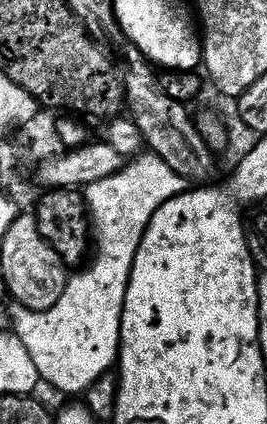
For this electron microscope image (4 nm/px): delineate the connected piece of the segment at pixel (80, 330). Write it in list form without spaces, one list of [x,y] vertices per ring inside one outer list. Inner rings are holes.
[[[139,153],[129,161],[123,162],[122,168],[116,173],[112,173],[108,177],[100,177],[100,181],[92,181],[84,189],[84,198],[86,200],[86,209],[88,218],[92,228],[92,259],[94,255],[94,263],[87,262],[81,269],[69,276],[64,285],[64,293],[60,293],[60,297],[56,301],[56,305],[52,305],[46,311],[41,312],[37,316],[39,327],[38,336],[33,340],[29,340],[30,356],[32,361],[38,365],[38,374],[43,380],[46,379],[58,391],[82,391],[89,383],[94,383],[106,370],[111,370],[112,364],[118,358],[118,334],[120,333],[120,317],[122,316],[122,306],[124,305],[124,293],[128,285],[128,277],[130,276],[130,266],[134,260],[136,249],[140,245],[140,237],[144,233],[144,229],[148,225],[148,221],[152,217],[152,213],[156,213],[156,209],[160,209],[160,205],[164,205],[164,201],[168,201],[174,195],[179,195],[182,191],[187,190],[188,180],[176,174],[172,168],[163,161],[160,156],[153,153]]]

